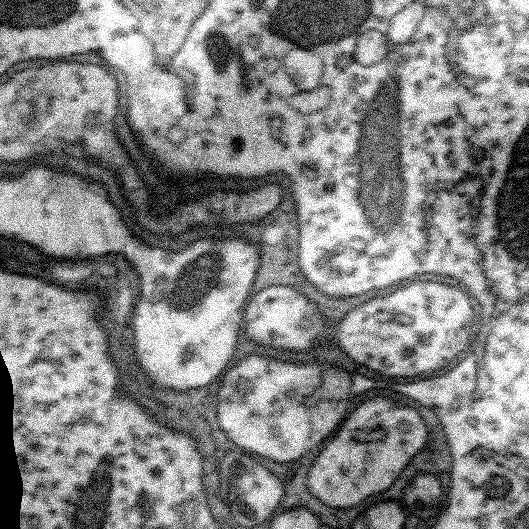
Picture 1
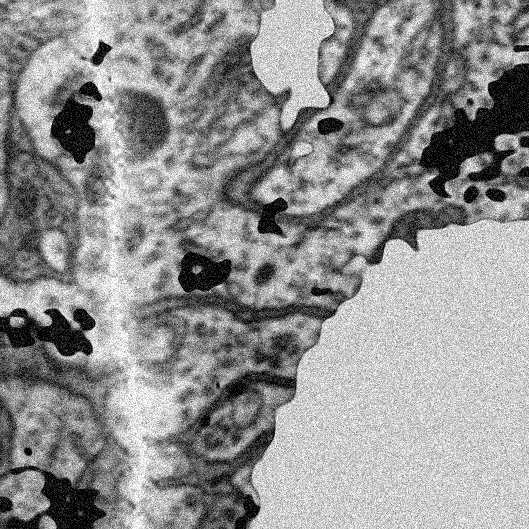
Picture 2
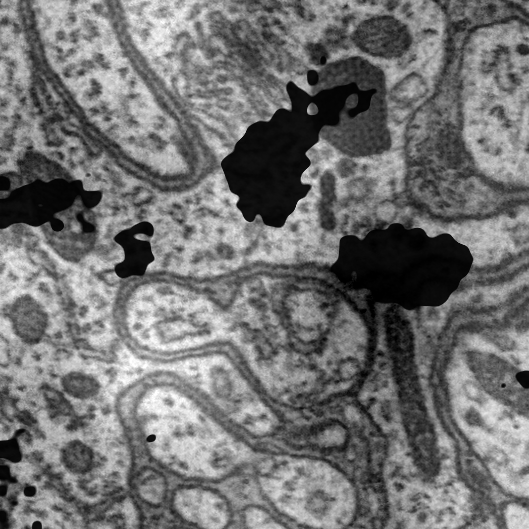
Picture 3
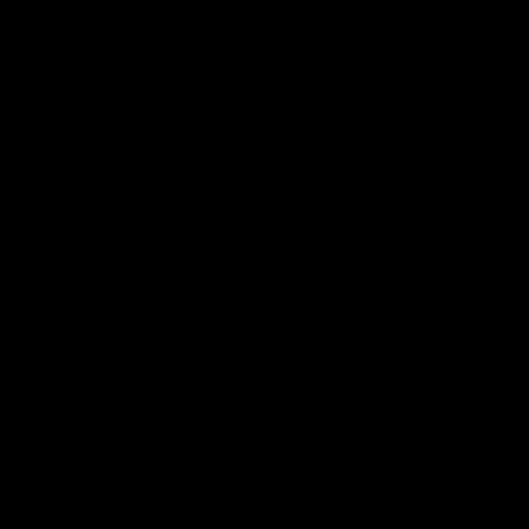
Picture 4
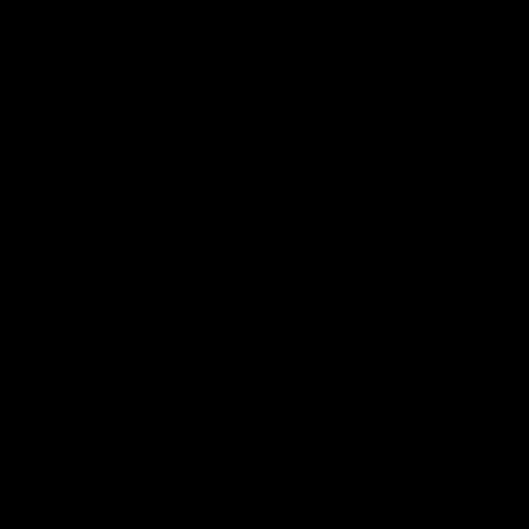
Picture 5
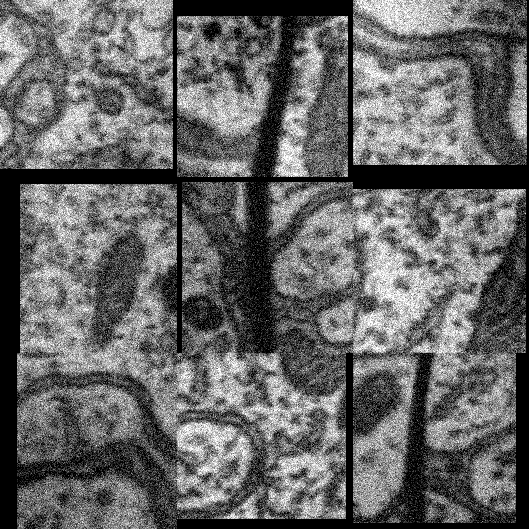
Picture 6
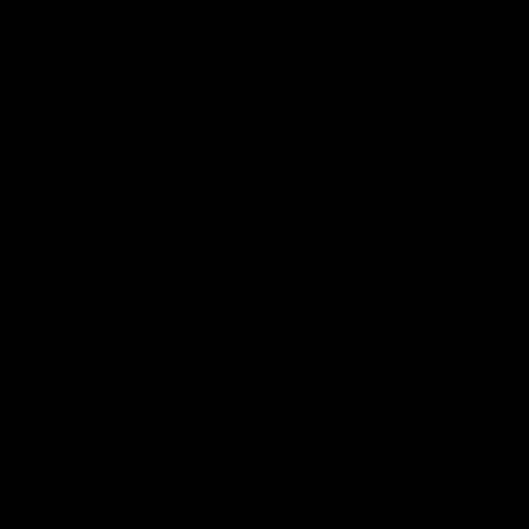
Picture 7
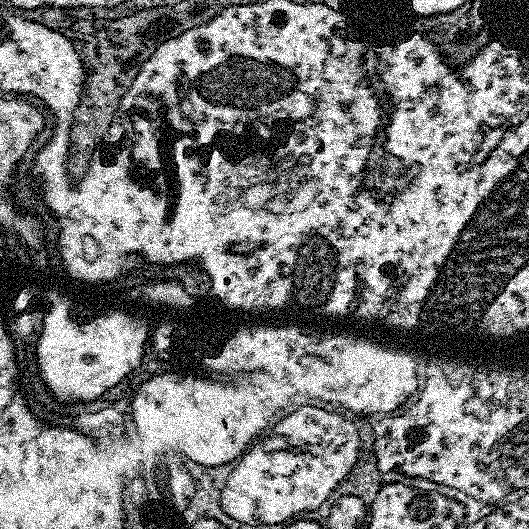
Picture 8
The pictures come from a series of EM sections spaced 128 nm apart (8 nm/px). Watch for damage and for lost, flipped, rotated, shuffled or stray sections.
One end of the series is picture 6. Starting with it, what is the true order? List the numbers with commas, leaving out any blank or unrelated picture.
6, 1, 8, 3, 2

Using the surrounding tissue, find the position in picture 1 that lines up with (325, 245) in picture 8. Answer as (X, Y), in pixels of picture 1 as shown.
(393, 180)

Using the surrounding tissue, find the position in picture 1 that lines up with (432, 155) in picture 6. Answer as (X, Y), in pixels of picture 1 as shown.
(85, 366)

